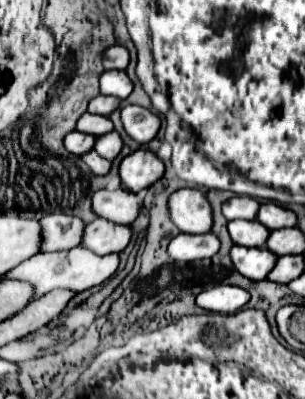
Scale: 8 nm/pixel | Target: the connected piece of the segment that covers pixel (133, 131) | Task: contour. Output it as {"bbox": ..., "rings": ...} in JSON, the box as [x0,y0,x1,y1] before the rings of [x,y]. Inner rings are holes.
{"bbox":[122,105,160,143],"rings":[[[126,105],[122,109],[122,123],[126,133],[138,143],[148,143],[160,129],[160,117],[140,105]]]}

